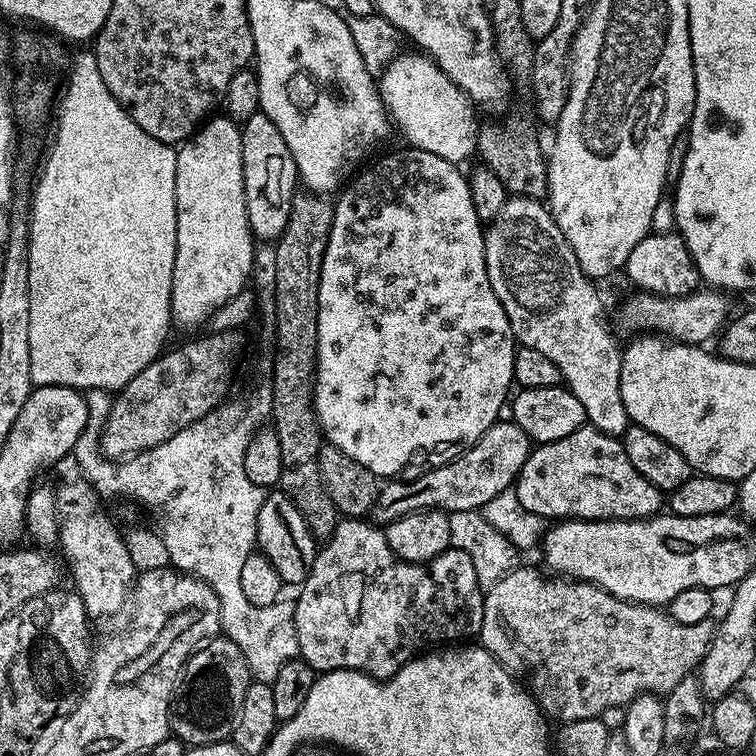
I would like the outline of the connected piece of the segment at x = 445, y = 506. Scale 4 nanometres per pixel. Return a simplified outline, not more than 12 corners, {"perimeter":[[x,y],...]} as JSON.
{"perimeter":[[510,418],[409,484],[370,513],[483,510],[515,485],[533,447]]}

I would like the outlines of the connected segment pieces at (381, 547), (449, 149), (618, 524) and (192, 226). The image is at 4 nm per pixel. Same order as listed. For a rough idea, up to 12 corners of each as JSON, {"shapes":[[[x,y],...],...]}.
{"shapes":[[[344,518],[294,600],[299,659],[387,682],[479,637],[485,591],[449,547],[399,560]],[[401,51],[378,76],[413,148],[463,165],[477,109],[429,56]],[[735,515],[561,519],[547,571],[634,604],[731,589]],[[241,125],[176,148],[170,306],[207,325],[249,287]]]}

